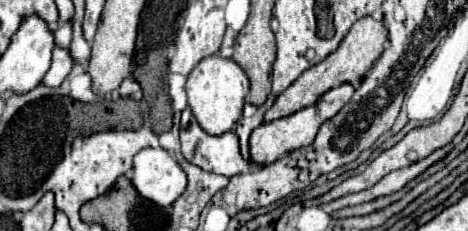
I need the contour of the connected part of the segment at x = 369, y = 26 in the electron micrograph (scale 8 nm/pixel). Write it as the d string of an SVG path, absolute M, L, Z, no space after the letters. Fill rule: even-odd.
M364 16L358 22L354 22L350 32L344 36L340 46L330 56L326 56L322 62L318 62L318 64L310 66L306 72L302 72L302 76L298 80L294 80L294 84L290 84L290 88L286 88L280 94L280 98L276 98L272 108L266 112L266 122L294 114L296 110L302 110L306 106L312 106L326 90L330 90L342 82L350 82L350 84L358 86L362 82L364 74L374 66L374 62L382 54L386 38L388 38L388 32L386 32L386 26L382 20Z

